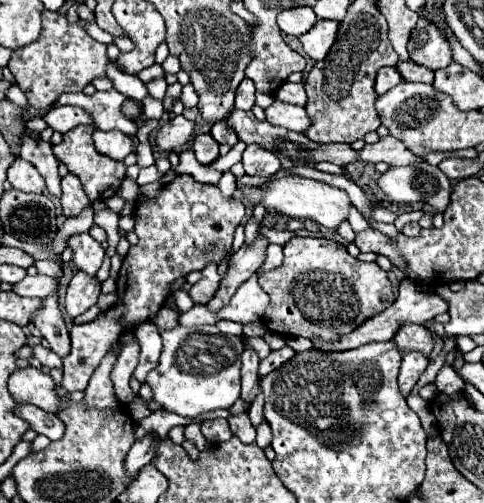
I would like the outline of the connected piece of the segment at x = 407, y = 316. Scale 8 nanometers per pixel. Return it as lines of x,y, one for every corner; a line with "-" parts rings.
402,280
400,282
400,294
390,308
376,314
372,320
366,320
358,330
354,330
348,336
342,336
342,340
336,342
336,344
326,344
326,342
318,340
318,342
314,342
314,346
322,348
326,352
340,352
340,350
348,350
348,348
358,348
358,346
368,344
368,342
386,342
386,340
394,338
394,332
398,332
398,328
402,328
402,324
424,324
424,322
432,320
436,314
442,314
442,312
448,312
446,300
442,300
438,294
422,294
416,288
414,282

